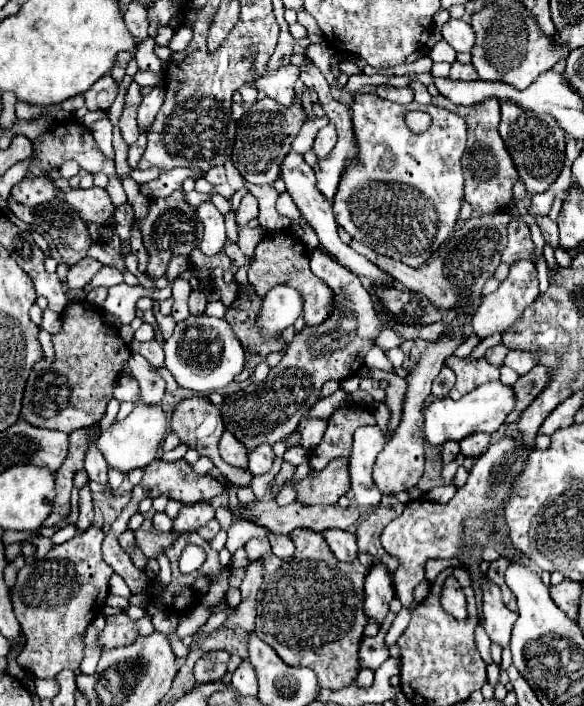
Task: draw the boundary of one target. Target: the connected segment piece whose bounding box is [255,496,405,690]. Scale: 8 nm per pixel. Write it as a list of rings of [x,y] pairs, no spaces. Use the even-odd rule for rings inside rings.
[[[383,496],[381,504],[361,522],[361,528],[356,531],[358,556],[355,562],[339,562],[339,560],[331,554],[331,548],[327,546],[325,538],[323,538],[319,532],[303,530],[303,528],[297,528],[297,530],[291,532],[291,540],[295,542],[295,554],[293,554],[293,558],[277,558],[277,556],[273,556],[273,554],[269,554],[267,558],[263,558],[263,584],[261,584],[261,590],[259,590],[259,594],[257,594],[257,622],[255,622],[255,634],[257,634],[263,642],[267,642],[267,644],[279,654],[279,658],[281,658],[285,664],[289,664],[289,666],[309,666],[311,670],[315,670],[321,688],[329,688],[329,690],[347,688],[347,686],[355,680],[355,676],[361,672],[361,664],[359,664],[359,644],[361,644],[361,638],[363,638],[363,628],[365,628],[365,624],[367,624],[367,616],[361,616],[361,614],[363,614],[363,578],[365,578],[365,574],[367,574],[369,564],[375,562],[375,560],[381,560],[383,564],[387,564],[389,572],[395,572],[395,568],[399,568],[399,560],[397,560],[397,558],[391,558],[391,554],[387,554],[387,550],[383,550],[383,546],[381,546],[381,532],[383,532],[383,528],[385,528],[393,518],[397,518],[397,516],[403,512],[403,508],[405,508],[405,504],[401,504],[397,498],[393,498],[393,496]]]

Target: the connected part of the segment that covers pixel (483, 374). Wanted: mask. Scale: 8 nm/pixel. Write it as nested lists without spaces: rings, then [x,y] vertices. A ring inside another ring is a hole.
[[[449,356],[445,364],[451,366],[457,374],[457,382],[449,394],[453,400],[459,400],[481,384],[499,380],[499,370],[489,366],[483,358],[481,360],[469,360],[469,358]]]

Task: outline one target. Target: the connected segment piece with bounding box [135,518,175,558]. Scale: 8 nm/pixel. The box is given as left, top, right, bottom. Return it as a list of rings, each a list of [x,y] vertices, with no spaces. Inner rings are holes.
[[[147,518],[147,520],[141,524],[141,528],[135,532],[137,546],[143,550],[143,554],[145,554],[147,558],[155,558],[157,554],[161,554],[161,550],[165,550],[165,548],[173,542],[173,538],[175,538],[173,532],[161,534],[161,532],[153,530],[149,518]]]

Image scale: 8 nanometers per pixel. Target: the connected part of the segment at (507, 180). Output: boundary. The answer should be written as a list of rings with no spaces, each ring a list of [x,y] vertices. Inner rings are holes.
[[[435,96],[431,100],[431,104],[435,106],[443,106],[445,110],[451,110],[455,114],[459,114],[469,132],[471,132],[471,140],[467,144],[467,152],[465,152],[465,166],[463,166],[463,174],[465,174],[465,202],[471,204],[471,208],[477,214],[495,214],[495,212],[503,212],[509,202],[513,200],[513,184],[519,180],[519,174],[515,170],[515,164],[497,132],[499,126],[499,100],[491,98],[491,100],[483,100],[481,104],[475,106],[455,106],[453,102],[447,102],[447,98],[443,96]]]

